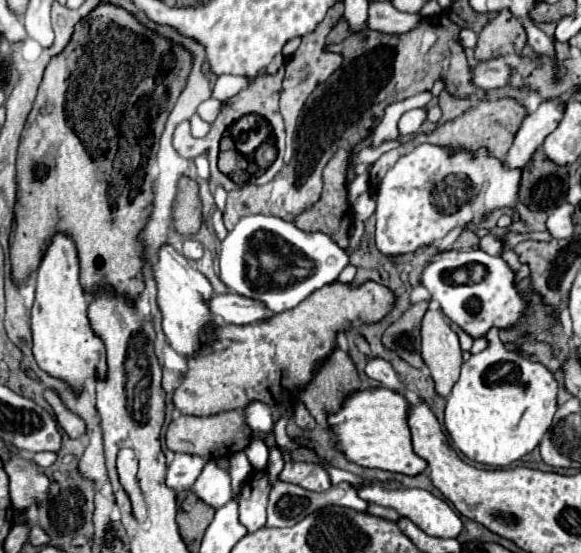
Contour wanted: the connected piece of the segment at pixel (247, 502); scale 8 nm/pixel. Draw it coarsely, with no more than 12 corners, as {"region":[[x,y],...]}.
{"region":[[253,470],[239,496],[239,522],[265,526],[267,474]]}

